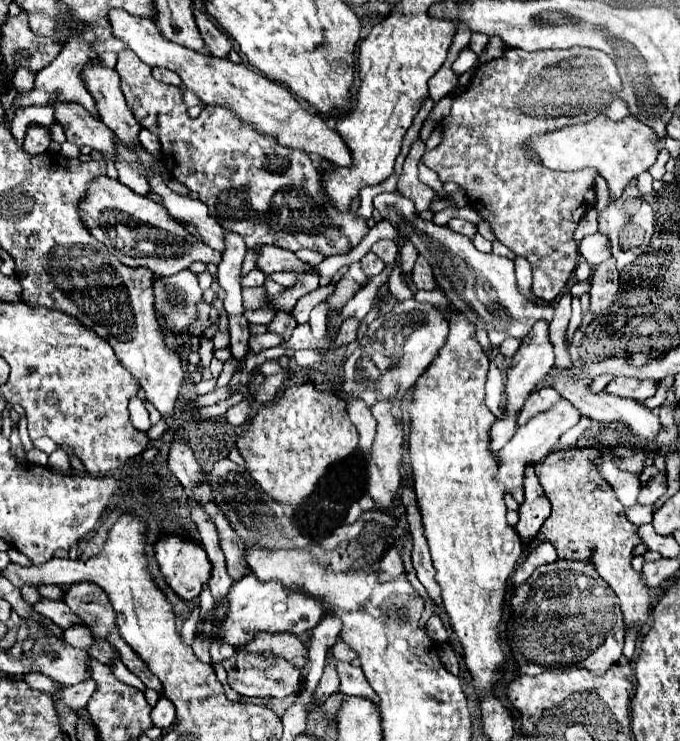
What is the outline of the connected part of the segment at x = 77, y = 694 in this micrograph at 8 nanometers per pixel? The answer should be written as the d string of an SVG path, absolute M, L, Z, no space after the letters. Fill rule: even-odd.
M87 679L87 681L81 681L73 687L63 687L61 689L61 697L63 697L65 705L69 705L73 709L85 707L93 693L95 693L95 681L93 679Z

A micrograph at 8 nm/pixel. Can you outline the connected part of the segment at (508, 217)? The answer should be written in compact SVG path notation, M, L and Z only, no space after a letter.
M571 47L571 49L547 49L547 51L537 51L537 53L529 53L529 51L523 51L523 49L507 49L503 53L503 57L497 57L497 59L491 59L487 63L481 63L473 75L475 79L471 79L467 91L463 91L459 97L455 97L453 101L453 107L451 107L451 115L445 117L445 121L441 123L443 127L443 133L441 133L441 143L427 151L423 155L423 163L433 169L439 179L443 183L447 181L453 181L457 183L469 203L473 201L475 205L481 205L481 207L475 207L475 211L491 225L495 237L505 245L509 247L515 255L521 255L525 257L529 263L531 263L531 269L533 269L533 293L545 301L553 301L559 291L565 287L567 279L573 275L573 269L577 267L577 245L573 241L573 231L579 223L579 219L595 205L595 191L593 191L593 183L595 183L595 177L597 177L597 171L595 169L581 169L581 171L573 171L573 173L565 173L565 171L554 171L553 169L547 169L543 167L539 161L533 161L529 157L529 151L525 147L525 143L533 137L533 135L541 135L541 133L547 133L547 131L555 131L555 129L561 129L561 127L567 127L567 125L577 125L577 123L585 123L585 121L591 121L595 119L597 115L605 115L609 117L611 121L621 121L625 117L631 115L629 111L629 105L619 97L619 91L621 91L621 79L619 79L619 73L617 73L617 67L613 63L613 59L603 53L603 51L597 51L597 49L583 49L583 47Z

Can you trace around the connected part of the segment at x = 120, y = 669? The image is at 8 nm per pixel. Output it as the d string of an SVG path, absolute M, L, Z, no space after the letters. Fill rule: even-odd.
M117 659L115 663L109 663L109 667L111 667L113 675L115 675L119 681L123 681L123 683L127 683L127 685L133 685L133 687L137 687L137 689L141 689L141 691L145 691L145 685L139 681L139 677L135 677L119 659Z

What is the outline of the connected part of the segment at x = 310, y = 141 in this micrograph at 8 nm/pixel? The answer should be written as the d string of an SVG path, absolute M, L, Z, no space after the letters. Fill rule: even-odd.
M111 9L109 11L113 37L121 39L127 49L131 49L143 63L147 65L167 65L167 69L175 71L183 85L193 91L203 105L219 105L229 111L233 111L243 123L251 125L257 133L269 133L275 135L277 143L289 149L299 149L305 153L315 153L319 157L329 159L331 163L339 167L351 167L353 159L349 153L349 147L341 139L341 135L335 129L329 129L327 121L321 115L313 115L305 111L297 99L289 93L287 87L269 81L267 77L251 71L243 63L233 63L229 59L209 57L201 55L197 51L185 49L177 43L165 41L161 37L159 29L153 27L153 21L145 17L135 17L127 13L125 9Z

